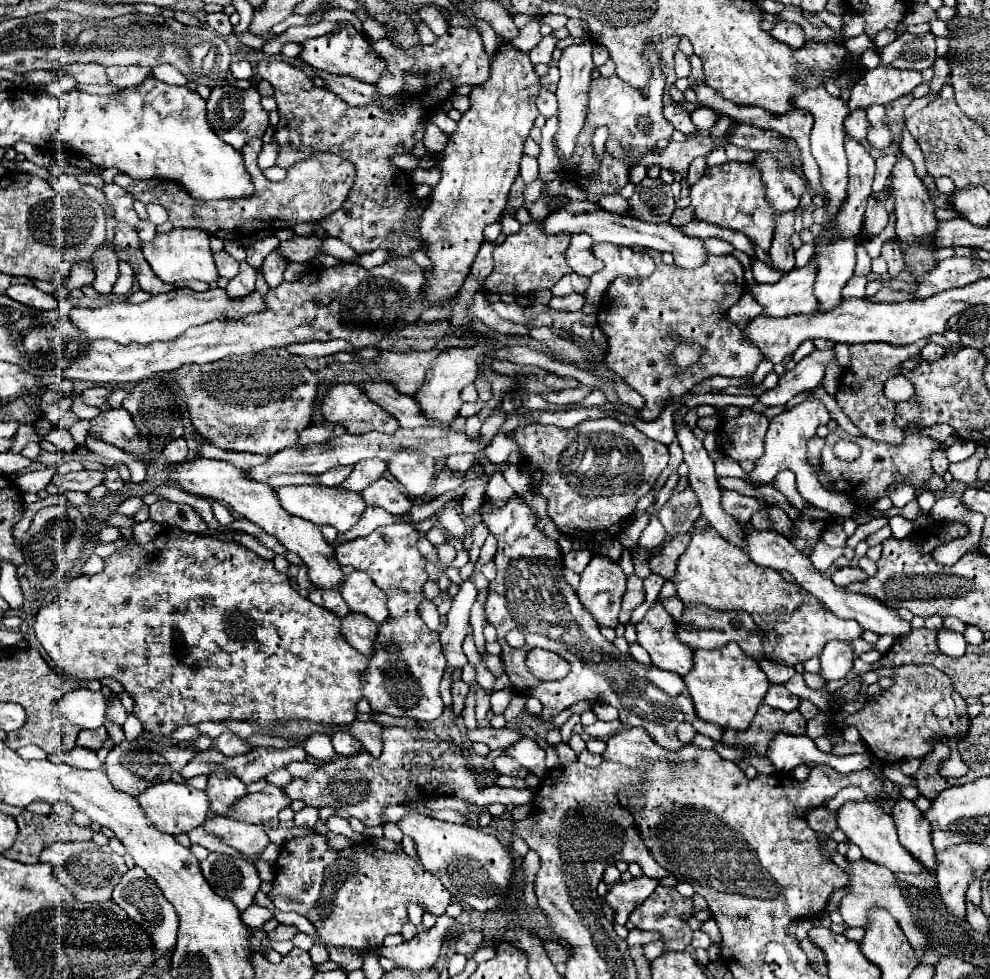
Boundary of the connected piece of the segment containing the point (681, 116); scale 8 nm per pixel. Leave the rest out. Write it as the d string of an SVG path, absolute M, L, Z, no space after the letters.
M677 103L667 105L667 107L663 109L663 113L665 113L665 119L667 119L677 131L681 131L681 133L685 133L685 135L691 135L691 133L697 129L697 127L693 125L689 113L687 113L681 105L677 105Z

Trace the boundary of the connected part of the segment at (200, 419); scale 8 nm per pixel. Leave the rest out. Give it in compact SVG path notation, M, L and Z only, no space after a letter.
M287 349L229 357L205 365L185 365L171 377L187 397L193 427L219 449L275 455L297 443L299 433L311 423L317 403L317 377L299 355Z

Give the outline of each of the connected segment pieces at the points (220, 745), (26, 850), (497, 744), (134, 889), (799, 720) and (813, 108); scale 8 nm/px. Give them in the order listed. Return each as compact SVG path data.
M223 733L215 739L215 749L221 751L223 755L241 755L241 753L249 753L253 747L247 745L243 739L237 739L237 735L229 735Z
M27 809L17 817L19 833L15 843L3 855L21 863L37 863L39 853L57 841L89 841L91 827L79 827L73 819L63 819L57 813L35 815Z
M477 727L477 729L467 729L467 739L469 741L481 741L489 749L505 749L519 741L523 733L519 729L491 729L491 727Z
M133 867L129 869L121 881L117 883L117 887L113 889L113 901L123 907L127 911L127 915L139 923L155 941L155 955L157 959L167 957L169 949L175 945L177 941L177 911L175 907L163 897L161 889L157 887L157 883L153 883L153 879L141 869L141 867Z
M763 703L757 709L757 715L747 731L723 731L721 743L727 747L743 747L749 751L749 755L765 757L769 743L779 733L805 735L803 715L797 709L787 713L787 711L773 709Z
M825 87L804 91L801 95L792 98L791 102L797 108L809 111L815 121L813 129L811 129L811 153L819 163L821 183L823 183L823 189L827 191L827 199L829 199L829 217L823 221L823 227L829 227L833 215L837 213L837 207L841 207L841 203L845 201L845 191L847 191L847 155L843 149L843 139L845 139L843 121L851 113L851 109L849 109L847 101L843 101L841 97L829 95L825 91Z

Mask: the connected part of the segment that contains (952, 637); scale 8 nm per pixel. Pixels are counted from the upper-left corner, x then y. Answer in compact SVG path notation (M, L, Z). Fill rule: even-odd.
M941 629L937 643L939 643L941 653L945 653L949 657L961 657L965 653L965 639L959 633L951 633L951 631Z

